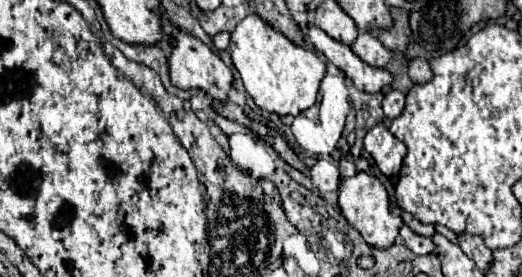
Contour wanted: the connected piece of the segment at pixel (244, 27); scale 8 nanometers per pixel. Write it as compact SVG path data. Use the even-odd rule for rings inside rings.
M247 16L239 22L231 34L229 54L255 104L261 110L275 112L279 116L299 116L299 112L311 108L315 104L319 84L327 74L325 62L315 52L291 44L281 32L263 24L259 16Z

